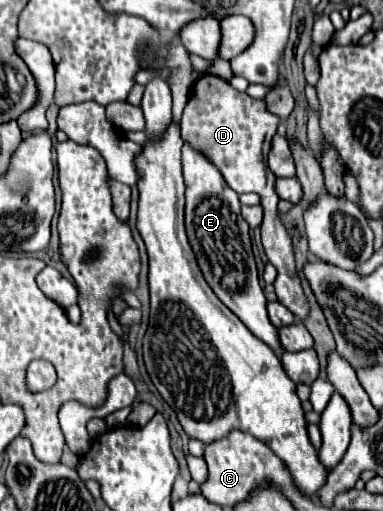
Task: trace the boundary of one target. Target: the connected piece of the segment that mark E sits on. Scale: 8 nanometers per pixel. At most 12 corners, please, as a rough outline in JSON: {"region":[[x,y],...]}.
{"region":[[182,149],[186,233],[218,299],[280,355],[238,195]]}

